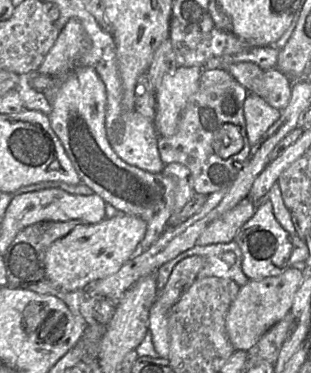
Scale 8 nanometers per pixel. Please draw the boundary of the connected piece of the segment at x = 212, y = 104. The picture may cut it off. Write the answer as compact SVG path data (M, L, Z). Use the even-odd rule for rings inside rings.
M236 80L199 88L189 98L181 112L175 133L170 137L159 137L158 151L161 161L165 165L180 163L188 167L193 176L195 193L208 196L228 187L249 156L252 146L247 136L244 117L244 101L248 94ZM225 123L239 127L243 148L231 157L222 159L214 152L213 140L219 128Z

